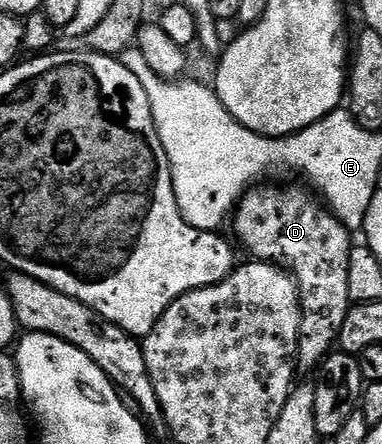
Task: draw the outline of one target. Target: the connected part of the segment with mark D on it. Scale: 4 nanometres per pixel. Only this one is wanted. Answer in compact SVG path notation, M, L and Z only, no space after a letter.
M263 187L248 188L235 205L234 239L239 239L256 261L274 264L295 279L301 312L297 364L300 369L315 370L336 347L339 327L353 303L349 298L352 233L306 187Z

